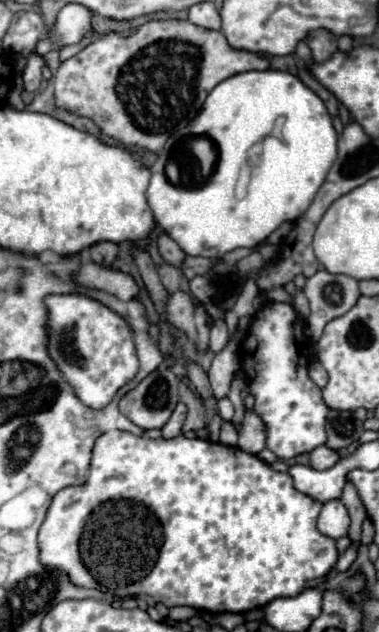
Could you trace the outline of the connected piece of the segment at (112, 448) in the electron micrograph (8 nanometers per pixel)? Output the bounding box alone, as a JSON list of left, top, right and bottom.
[38,430,338,614]

